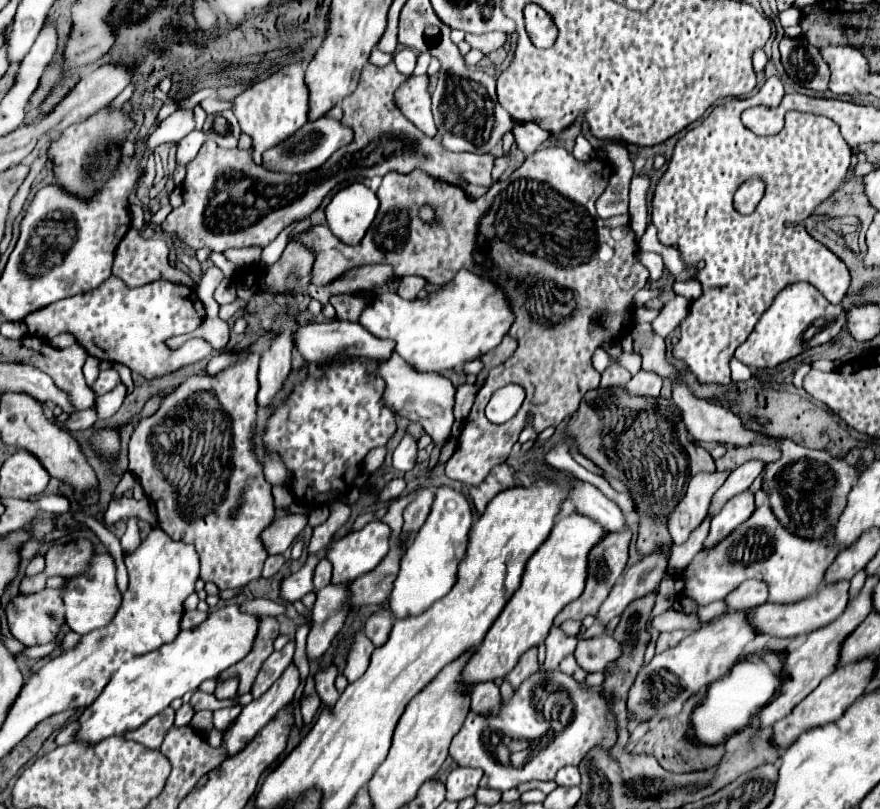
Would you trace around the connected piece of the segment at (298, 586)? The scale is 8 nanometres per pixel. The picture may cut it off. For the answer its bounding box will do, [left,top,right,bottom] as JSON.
[280,560,316,604]

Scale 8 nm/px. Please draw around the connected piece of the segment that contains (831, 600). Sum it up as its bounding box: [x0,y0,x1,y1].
[746,582,848,636]

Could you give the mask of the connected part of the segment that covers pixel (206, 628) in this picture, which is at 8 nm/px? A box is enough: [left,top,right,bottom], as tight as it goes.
[74,604,258,746]

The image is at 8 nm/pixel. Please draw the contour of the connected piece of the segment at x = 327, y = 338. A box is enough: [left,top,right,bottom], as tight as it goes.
[292,320,394,362]

